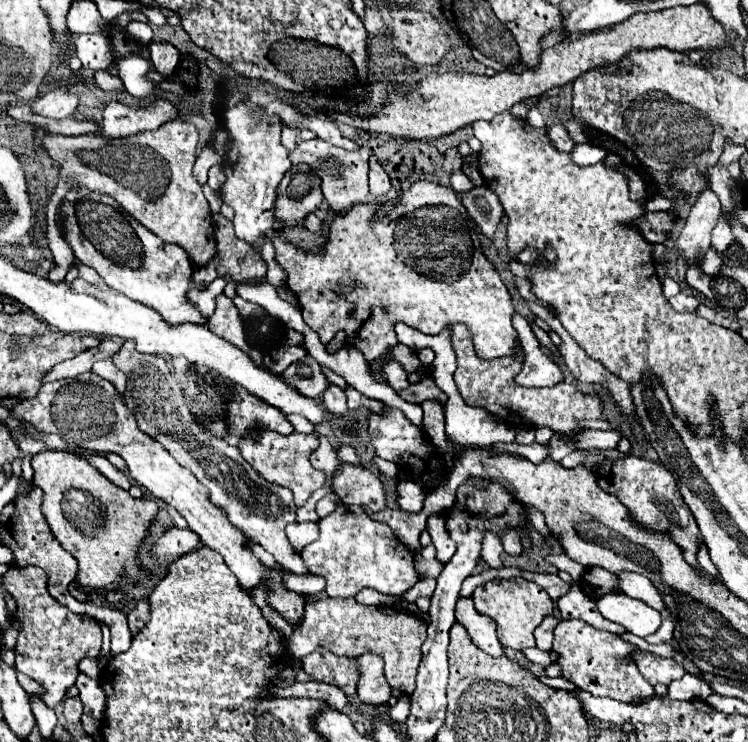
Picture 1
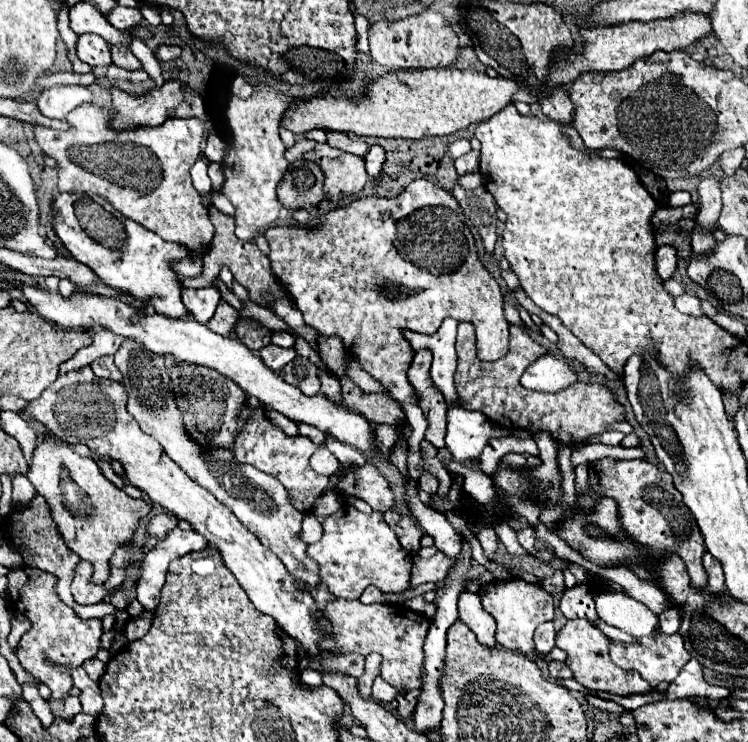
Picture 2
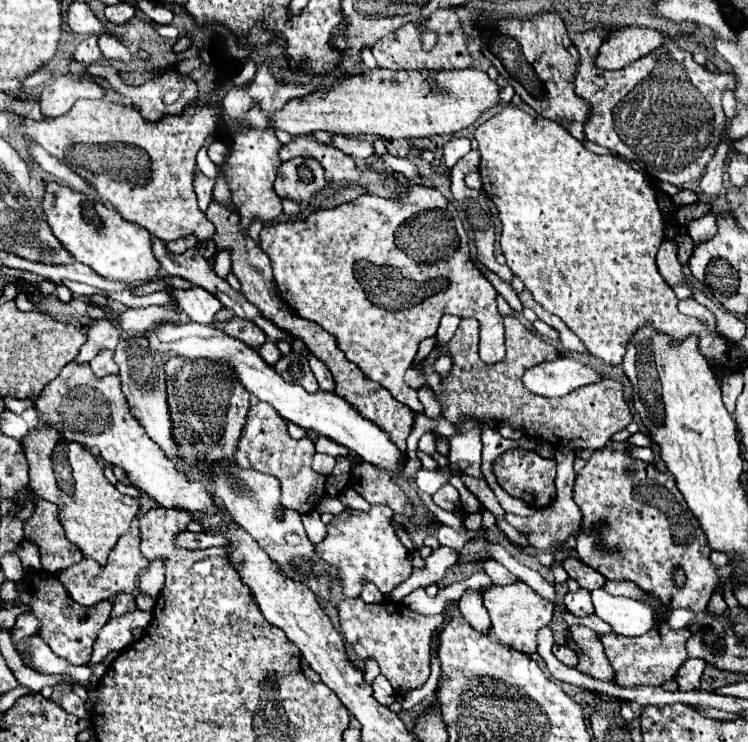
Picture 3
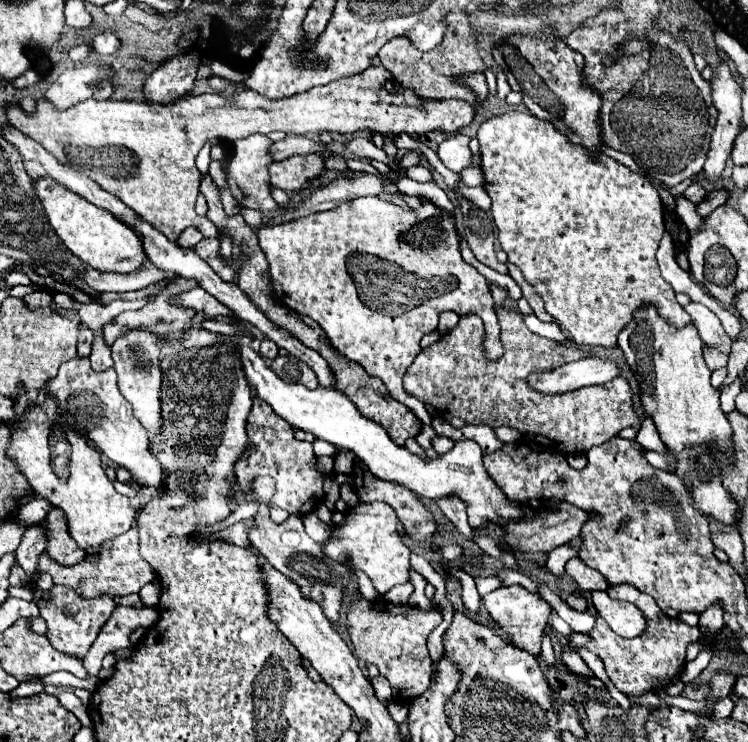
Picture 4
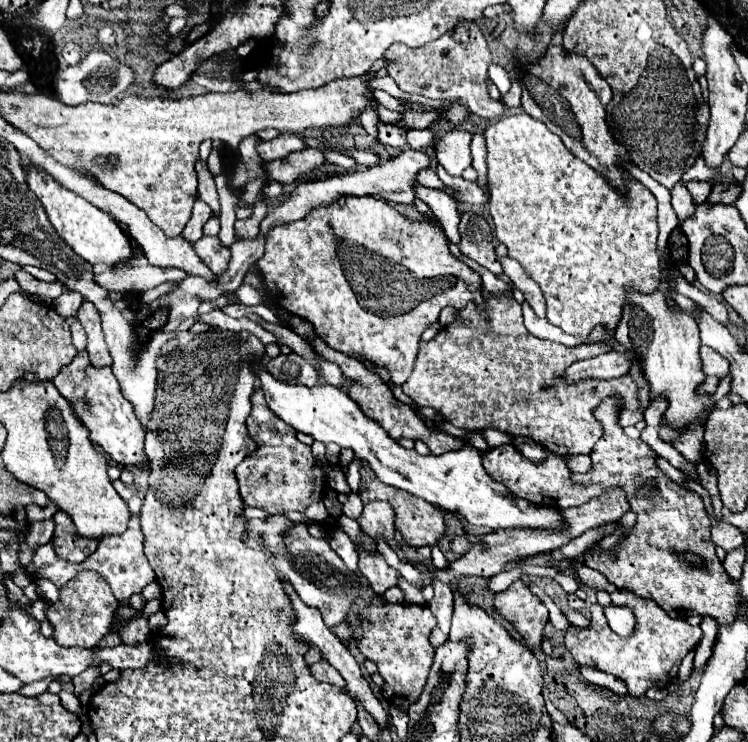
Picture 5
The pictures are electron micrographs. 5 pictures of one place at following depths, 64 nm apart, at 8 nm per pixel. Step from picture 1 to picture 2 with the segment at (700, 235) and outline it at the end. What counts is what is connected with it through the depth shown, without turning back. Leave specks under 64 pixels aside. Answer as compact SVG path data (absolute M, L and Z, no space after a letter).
M712 174L708 178L704 178L698 186L698 194L700 194L700 202L698 202L698 214L696 214L696 222L702 226L704 232L708 232L712 228L714 222L718 222L720 216L720 180Z

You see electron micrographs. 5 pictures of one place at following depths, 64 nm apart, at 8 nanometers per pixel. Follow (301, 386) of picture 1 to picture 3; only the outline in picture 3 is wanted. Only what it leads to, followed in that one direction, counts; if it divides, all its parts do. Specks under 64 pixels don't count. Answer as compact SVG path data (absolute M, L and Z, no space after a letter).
M290 352L288 356L284 356L282 360L278 360L274 364L274 370L292 384L302 384L308 392L316 392L318 390L318 382L314 378L314 374L310 372L310 366L306 362L306 358L302 358L296 352Z

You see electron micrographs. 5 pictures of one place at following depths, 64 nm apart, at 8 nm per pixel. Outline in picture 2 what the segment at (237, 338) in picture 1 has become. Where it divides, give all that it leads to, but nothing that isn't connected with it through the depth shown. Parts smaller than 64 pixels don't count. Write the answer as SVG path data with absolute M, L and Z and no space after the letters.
M220 302L216 314L212 316L212 320L208 322L208 326L214 330L214 332L220 332L222 336L234 336L234 326L236 326L236 320L238 320L238 312L228 306L226 302Z

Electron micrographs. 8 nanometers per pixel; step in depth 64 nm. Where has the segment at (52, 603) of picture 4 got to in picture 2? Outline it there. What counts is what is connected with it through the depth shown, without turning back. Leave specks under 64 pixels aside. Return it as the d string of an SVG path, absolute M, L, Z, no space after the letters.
M24 566L24 568L12 570L8 574L8 580L10 580L10 600L8 600L10 610L20 612L32 620L30 632L22 636L16 648L20 664L52 690L52 698L62 698L70 692L74 682L66 672L60 672L48 666L46 660L76 668L78 664L84 664L86 660L94 658L102 636L102 620L98 618L82 620L76 612L72 612L72 608L68 608L56 596L56 578L48 572L42 572L32 566Z

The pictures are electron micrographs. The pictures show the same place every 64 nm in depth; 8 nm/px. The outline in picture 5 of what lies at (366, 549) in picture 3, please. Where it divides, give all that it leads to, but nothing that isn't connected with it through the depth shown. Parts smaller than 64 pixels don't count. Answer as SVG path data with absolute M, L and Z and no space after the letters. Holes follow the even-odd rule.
M370 502L370 504L366 504L362 516L358 518L358 524L372 538L376 534L382 534L390 542L390 546L398 552L400 560L406 562L404 554L398 550L398 542L394 540L394 534L396 534L396 530L394 530L394 510L388 506L388 502ZM358 550L360 554L360 570L372 584L376 594L384 594L390 586L396 586L398 572L386 564L382 556L370 556L364 550Z

